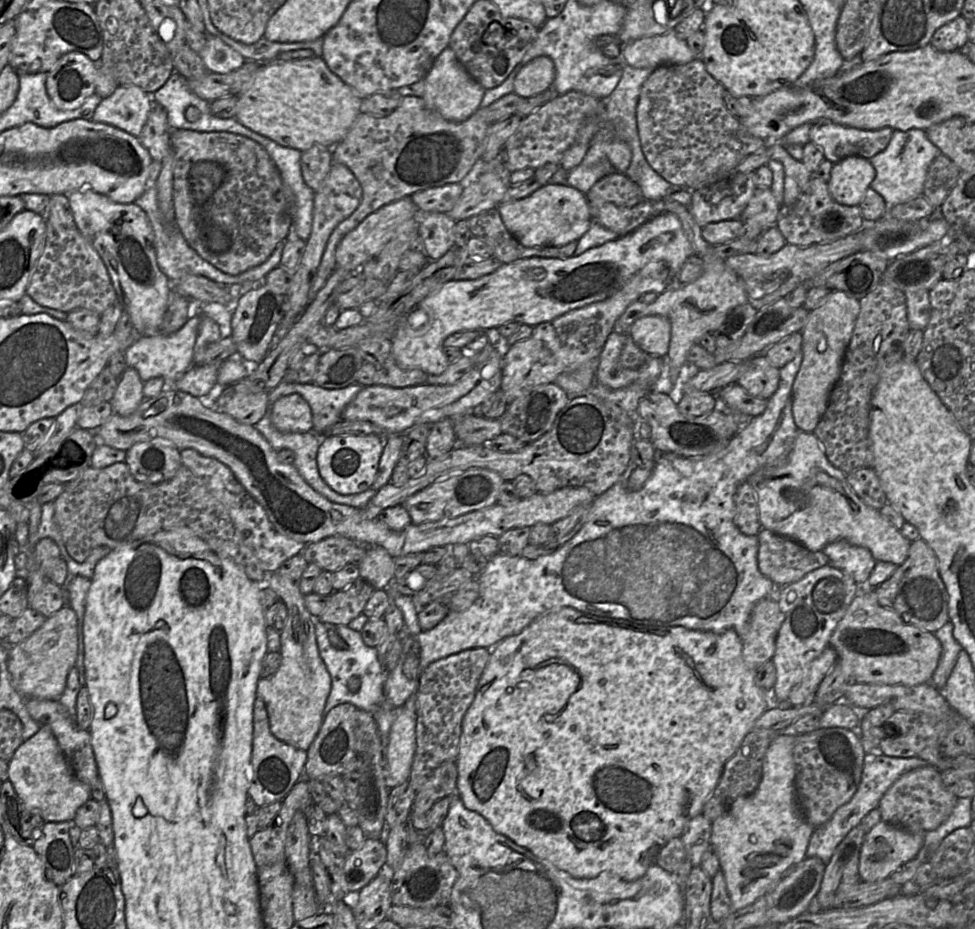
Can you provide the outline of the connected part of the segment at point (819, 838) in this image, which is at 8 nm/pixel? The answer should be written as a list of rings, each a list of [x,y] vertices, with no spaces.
[[[868,753],[864,758],[861,781],[857,791],[851,800],[840,806],[833,814],[831,820],[826,824],[814,828],[806,850],[806,857],[819,857],[825,864],[829,863],[836,847],[845,836],[879,803],[886,791],[904,773],[916,768],[931,765],[920,758],[899,758],[886,755],[875,755]]]

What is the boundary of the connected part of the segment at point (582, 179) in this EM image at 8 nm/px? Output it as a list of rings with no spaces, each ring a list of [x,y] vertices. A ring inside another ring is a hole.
[[[591,141],[583,161],[569,171],[567,184],[586,194],[602,177],[617,172],[606,154],[600,141]]]

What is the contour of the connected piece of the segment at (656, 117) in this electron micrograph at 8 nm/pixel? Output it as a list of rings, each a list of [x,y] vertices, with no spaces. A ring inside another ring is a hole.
[[[701,58],[686,64],[667,64],[661,65],[655,68],[649,77],[643,83],[639,100],[636,108],[637,128],[640,139],[641,148],[643,154],[649,163],[649,165],[667,182],[671,183],[676,188],[686,188],[689,190],[698,189],[704,187],[704,181],[715,173],[732,173],[736,171],[737,166],[750,154],[757,151],[764,150],[769,146],[769,142],[752,135],[740,122],[740,119],[733,116],[725,106],[724,103],[724,87],[723,85],[714,79],[707,71],[704,62]]]

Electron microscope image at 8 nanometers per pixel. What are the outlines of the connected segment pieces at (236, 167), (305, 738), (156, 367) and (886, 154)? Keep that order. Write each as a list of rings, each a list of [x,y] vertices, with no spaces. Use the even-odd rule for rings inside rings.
[[[170,130],[170,149],[174,154],[173,168],[173,203],[175,225],[181,232],[186,243],[202,259],[212,264],[220,271],[229,275],[238,275],[259,266],[273,253],[276,246],[287,239],[293,219],[287,210],[287,201],[283,191],[283,181],[278,168],[267,151],[257,142],[230,132],[197,132],[192,130]]]
[[[279,572],[268,573],[266,585],[273,589],[287,607],[287,620],[281,633],[281,664],[269,678],[260,678],[257,697],[266,704],[271,733],[279,740],[301,750],[308,750],[323,721],[323,710],[331,689],[331,677],[316,641],[314,617],[305,606],[298,582]]]
[[[219,303],[206,305],[193,304],[193,312],[187,322],[178,331],[170,334],[156,334],[153,336],[139,336],[123,353],[127,367],[137,370],[143,382],[153,377],[163,378],[168,385],[172,385],[183,376],[193,364],[194,345],[198,335],[201,317],[208,316],[216,321],[221,329],[222,338],[231,335],[232,306]]]
[[[894,130],[888,146],[869,159],[876,170],[870,187],[884,198],[888,206],[907,203],[922,195],[929,166],[939,154],[940,151],[928,139],[926,131]]]

